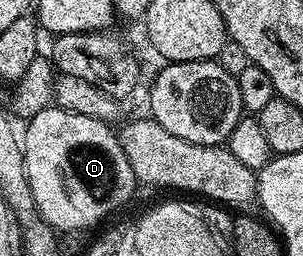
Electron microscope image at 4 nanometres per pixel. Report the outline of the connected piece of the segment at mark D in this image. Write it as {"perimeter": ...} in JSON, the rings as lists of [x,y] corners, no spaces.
{"perimeter":[[[51,106],[25,121],[26,136],[22,140],[22,153],[28,186],[32,186],[34,206],[39,216],[51,228],[62,232],[82,232],[94,228],[101,220],[118,212],[134,196],[139,180],[134,176],[132,165],[124,154],[124,146],[118,140],[118,132],[103,120],[88,118],[88,114],[72,114],[68,110]]]}

